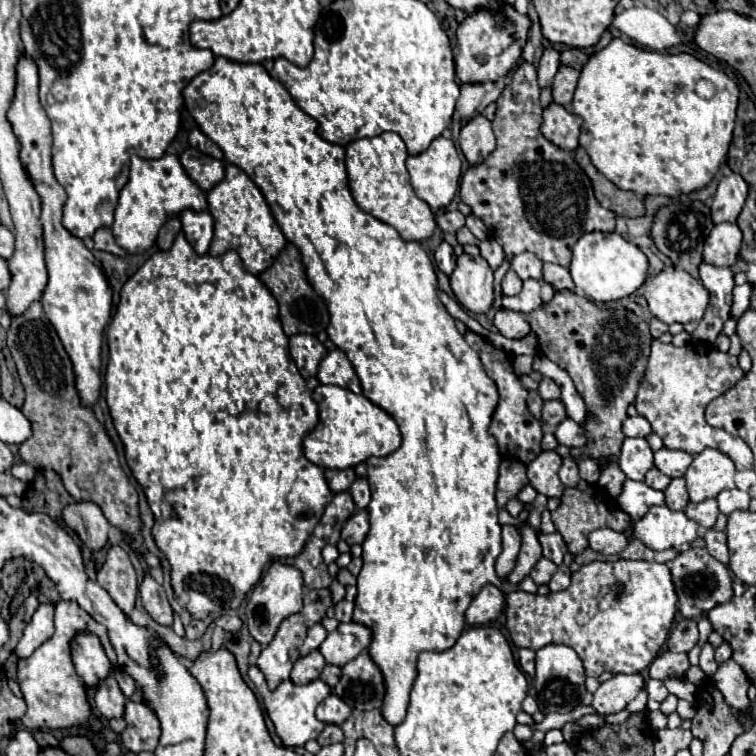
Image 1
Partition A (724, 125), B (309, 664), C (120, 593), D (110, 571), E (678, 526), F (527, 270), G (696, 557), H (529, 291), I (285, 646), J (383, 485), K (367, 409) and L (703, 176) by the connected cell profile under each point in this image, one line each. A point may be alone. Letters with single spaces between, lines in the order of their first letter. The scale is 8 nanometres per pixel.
A L
B
C D
E
F
G
H
I
J
K

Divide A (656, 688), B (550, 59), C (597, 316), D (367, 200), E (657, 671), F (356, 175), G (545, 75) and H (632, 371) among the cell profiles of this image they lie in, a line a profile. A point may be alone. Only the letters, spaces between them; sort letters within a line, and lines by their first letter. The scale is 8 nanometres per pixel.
A
B G
C H
D F
E

